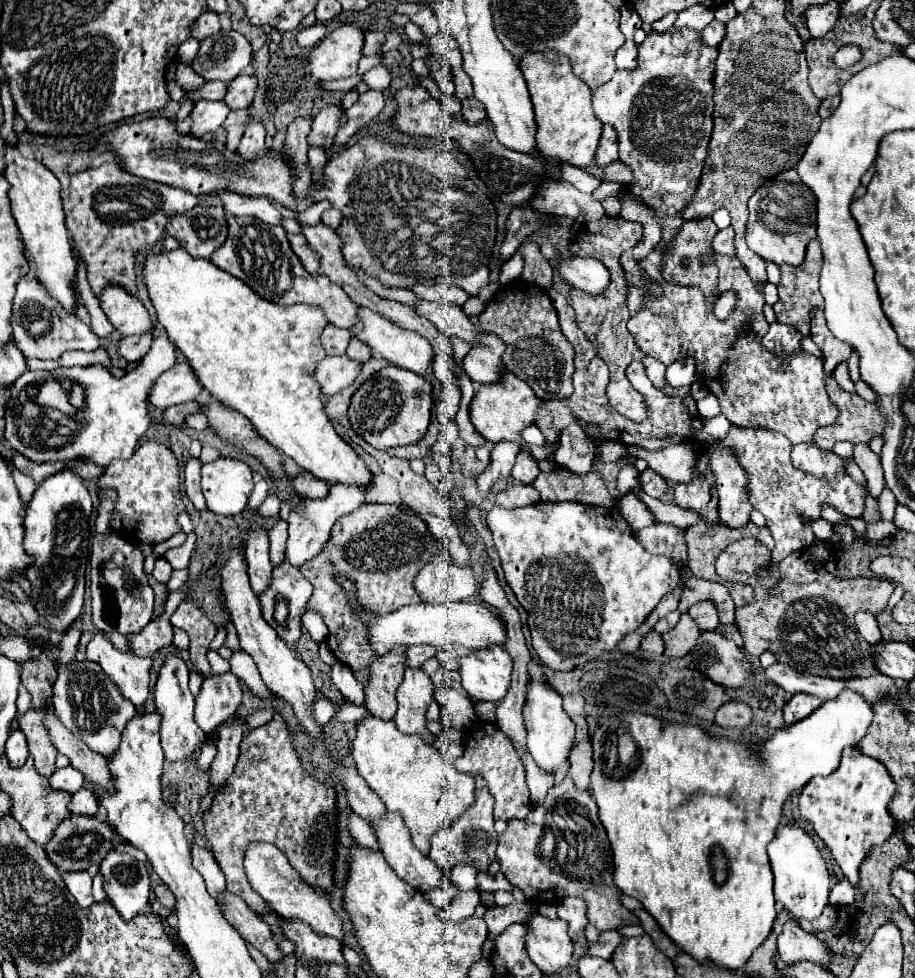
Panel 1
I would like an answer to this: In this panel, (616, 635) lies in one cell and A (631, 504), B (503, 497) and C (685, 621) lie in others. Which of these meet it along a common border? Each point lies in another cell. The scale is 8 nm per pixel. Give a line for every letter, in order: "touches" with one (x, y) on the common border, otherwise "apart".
A: touches (625, 519)
B: touches (517, 507)
C: apart

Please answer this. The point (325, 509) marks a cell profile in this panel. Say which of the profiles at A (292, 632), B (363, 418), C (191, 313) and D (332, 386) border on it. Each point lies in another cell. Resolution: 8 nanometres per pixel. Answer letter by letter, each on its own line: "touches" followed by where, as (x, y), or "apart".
A: touches (291, 563)
B: apart
C: touches (348, 484)
D: apart

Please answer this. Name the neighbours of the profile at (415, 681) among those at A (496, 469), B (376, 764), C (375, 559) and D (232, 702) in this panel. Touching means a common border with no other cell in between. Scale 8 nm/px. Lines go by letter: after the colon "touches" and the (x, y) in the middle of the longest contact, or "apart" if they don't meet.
A: apart
B: touches (412, 733)
C: touches (396, 693)
D: apart

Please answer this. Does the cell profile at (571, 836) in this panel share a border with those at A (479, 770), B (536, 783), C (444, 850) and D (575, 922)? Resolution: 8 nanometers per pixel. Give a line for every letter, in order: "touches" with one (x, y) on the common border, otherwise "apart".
A: touches (520, 817)
B: touches (545, 797)
C: touches (497, 847)
D: touches (579, 898)

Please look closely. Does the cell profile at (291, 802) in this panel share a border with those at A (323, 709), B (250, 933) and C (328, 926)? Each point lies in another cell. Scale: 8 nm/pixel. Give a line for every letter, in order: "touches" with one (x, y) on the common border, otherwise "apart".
A: apart
B: touches (245, 903)
C: touches (287, 860)

